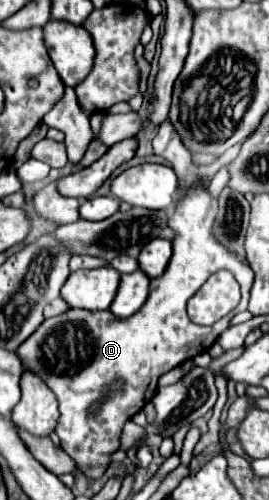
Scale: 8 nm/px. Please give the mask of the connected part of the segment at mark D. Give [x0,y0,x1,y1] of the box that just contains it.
[17,186,253,480]

